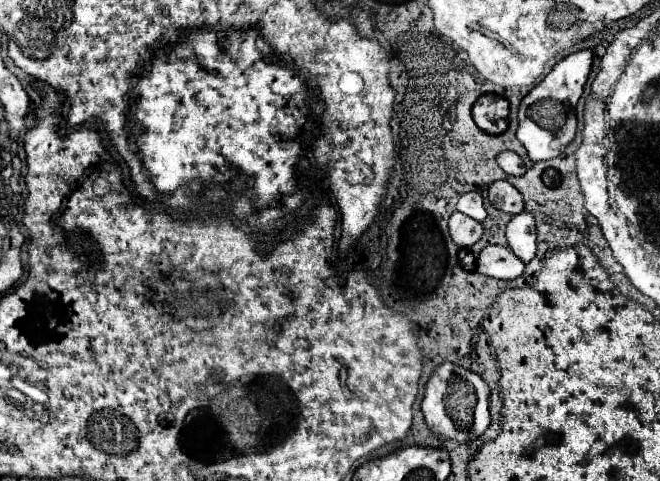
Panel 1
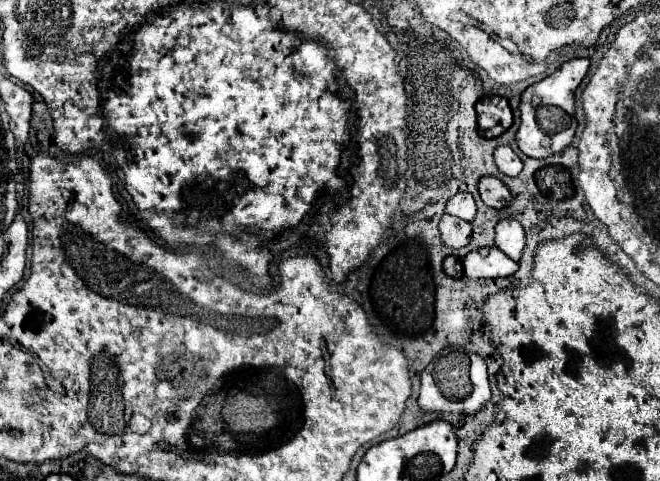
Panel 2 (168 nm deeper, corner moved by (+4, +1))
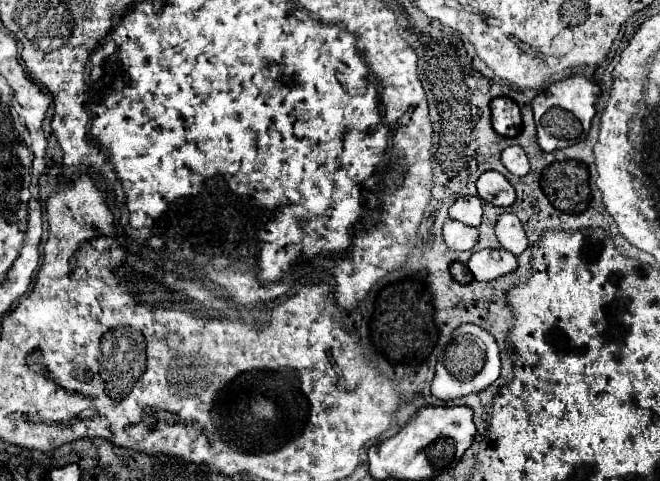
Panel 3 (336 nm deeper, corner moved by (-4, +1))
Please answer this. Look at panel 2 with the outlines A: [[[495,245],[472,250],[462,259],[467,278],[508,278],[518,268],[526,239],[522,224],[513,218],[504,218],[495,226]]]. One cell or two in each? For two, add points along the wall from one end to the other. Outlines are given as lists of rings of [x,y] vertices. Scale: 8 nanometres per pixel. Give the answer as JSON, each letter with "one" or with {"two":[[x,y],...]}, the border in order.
{"A":{"two":[[494,245],[506,254],[517,263]]}}

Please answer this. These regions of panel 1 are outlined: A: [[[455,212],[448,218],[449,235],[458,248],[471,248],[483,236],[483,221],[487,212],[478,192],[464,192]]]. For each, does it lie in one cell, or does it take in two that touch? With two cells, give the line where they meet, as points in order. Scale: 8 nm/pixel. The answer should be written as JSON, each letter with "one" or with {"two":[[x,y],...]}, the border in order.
{"A":{"two":[[457,212],[459,211],[482,222]]}}

